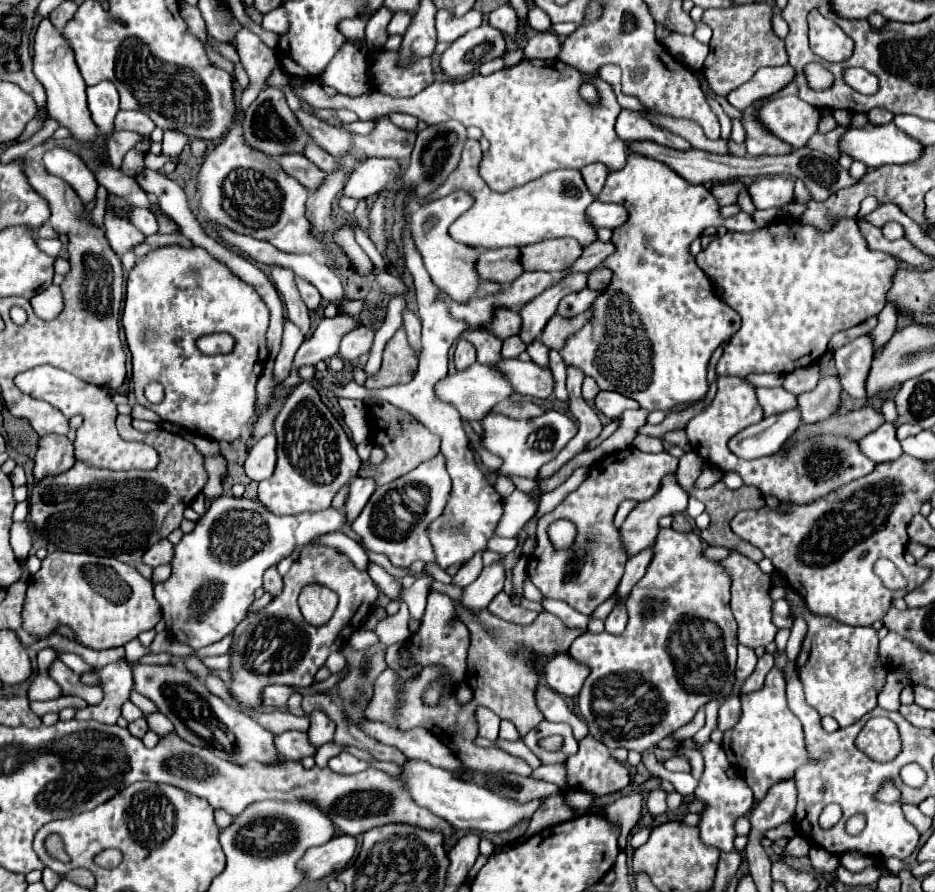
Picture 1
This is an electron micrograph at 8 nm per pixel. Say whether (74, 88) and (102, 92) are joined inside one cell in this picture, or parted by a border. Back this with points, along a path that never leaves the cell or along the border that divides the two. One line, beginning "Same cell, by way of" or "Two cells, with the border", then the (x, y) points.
Two cells, with the border (88, 86), (86, 90), (86, 96), (90, 116), (93, 118), (93, 121), (97, 124), (97, 127), (100, 129), (101, 135)

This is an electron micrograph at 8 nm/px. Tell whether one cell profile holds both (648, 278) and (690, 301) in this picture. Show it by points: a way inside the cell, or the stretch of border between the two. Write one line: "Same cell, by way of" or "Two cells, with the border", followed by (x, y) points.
Same cell, by way of (666, 281)

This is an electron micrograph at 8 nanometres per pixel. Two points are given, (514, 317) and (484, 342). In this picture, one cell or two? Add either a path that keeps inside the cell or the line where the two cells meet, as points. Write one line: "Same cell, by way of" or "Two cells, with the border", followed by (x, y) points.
Two cells, with the border (482, 328), (486, 329), (489, 333), (494, 333), (495, 337), (497, 337), (497, 339), (500, 339), (502, 342)

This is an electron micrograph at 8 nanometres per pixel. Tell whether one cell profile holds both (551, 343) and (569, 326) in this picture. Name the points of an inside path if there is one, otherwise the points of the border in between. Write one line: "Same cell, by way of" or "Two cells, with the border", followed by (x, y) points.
Same cell, by way of (555, 329)

